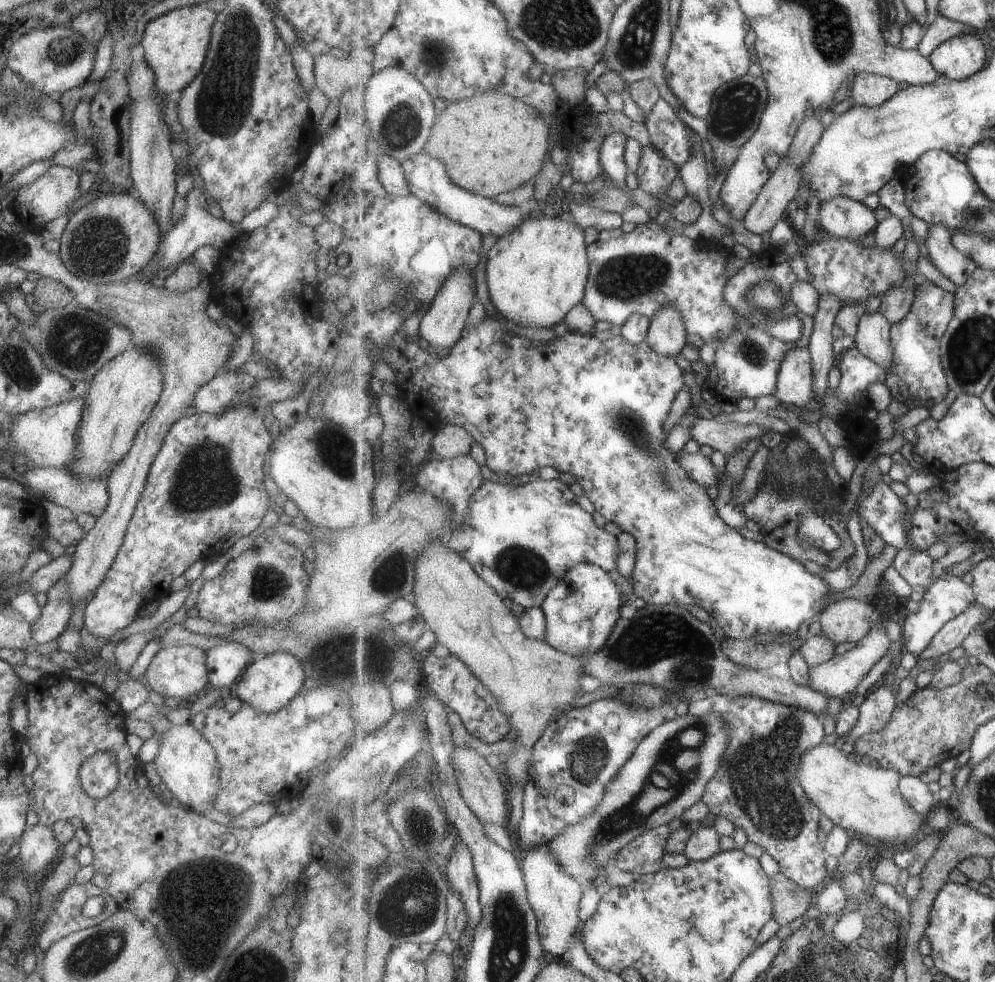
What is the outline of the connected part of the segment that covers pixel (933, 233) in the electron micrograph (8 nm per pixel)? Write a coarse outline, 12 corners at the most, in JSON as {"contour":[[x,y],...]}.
{"contour":[[930,225],[927,246],[935,266],[957,286],[978,263],[954,246],[954,232]]}

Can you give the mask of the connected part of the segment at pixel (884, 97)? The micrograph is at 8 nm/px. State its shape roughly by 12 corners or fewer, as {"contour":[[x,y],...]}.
{"contour":[[886,74],[856,76],[852,96],[862,106],[894,98],[899,80]]}

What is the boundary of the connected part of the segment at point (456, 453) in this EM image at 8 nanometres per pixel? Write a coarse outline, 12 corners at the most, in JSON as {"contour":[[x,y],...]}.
{"contour":[[447,424],[433,438],[444,458],[468,456],[478,443],[462,425]]}

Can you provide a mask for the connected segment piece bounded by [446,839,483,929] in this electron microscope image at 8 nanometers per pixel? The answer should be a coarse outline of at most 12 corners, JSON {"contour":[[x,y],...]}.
{"contour":[[459,839],[446,869],[466,902],[469,925],[483,920],[472,848]]}

